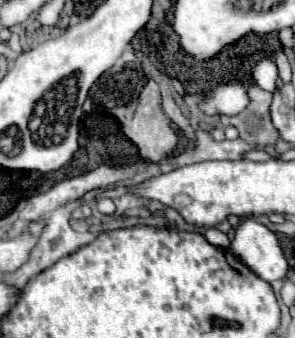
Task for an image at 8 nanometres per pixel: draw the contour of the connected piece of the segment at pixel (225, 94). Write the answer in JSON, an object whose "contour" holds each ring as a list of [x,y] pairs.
{"contour":[[[236,78],[228,84],[220,84],[214,88],[212,94],[206,96],[206,100],[200,104],[200,108],[206,114],[238,114],[246,108],[248,96],[242,88],[242,82]]]}

